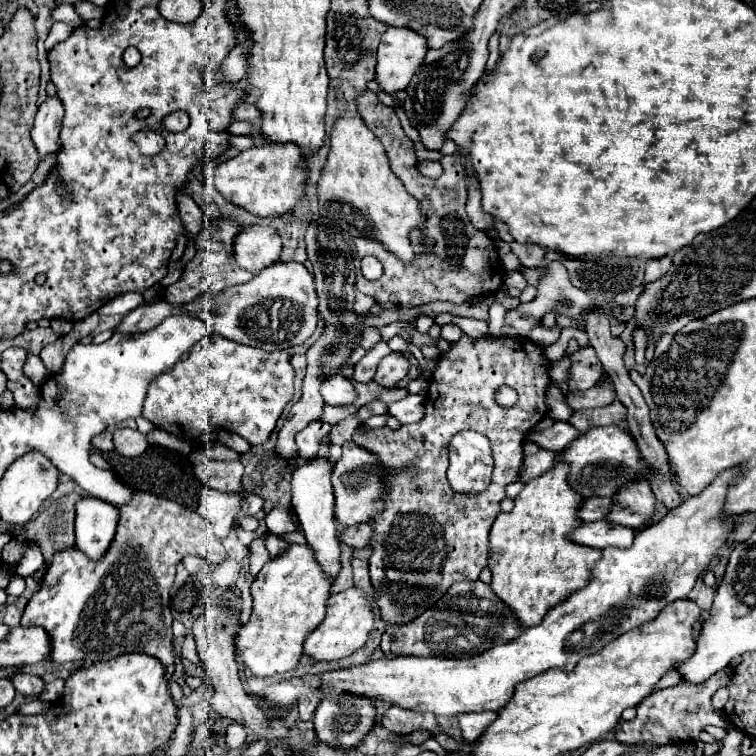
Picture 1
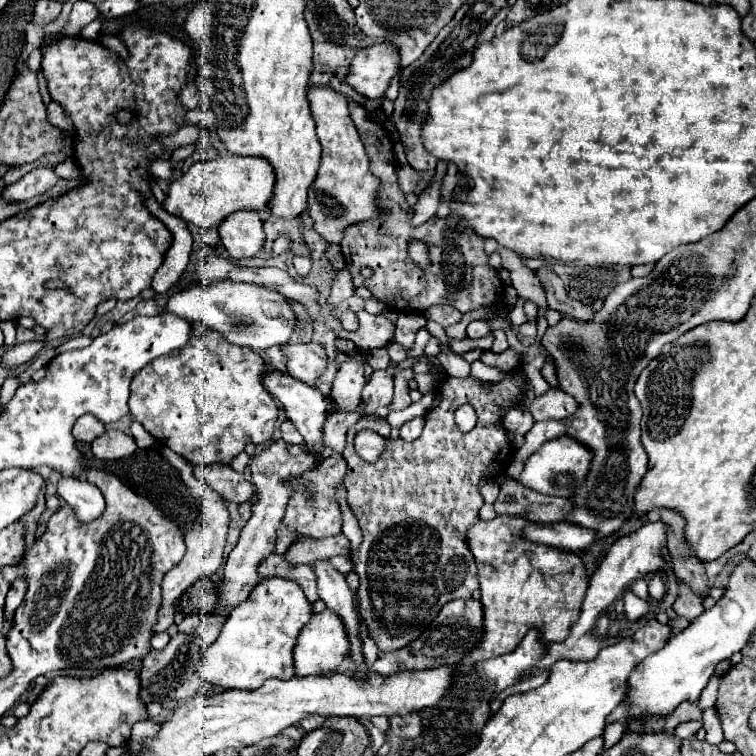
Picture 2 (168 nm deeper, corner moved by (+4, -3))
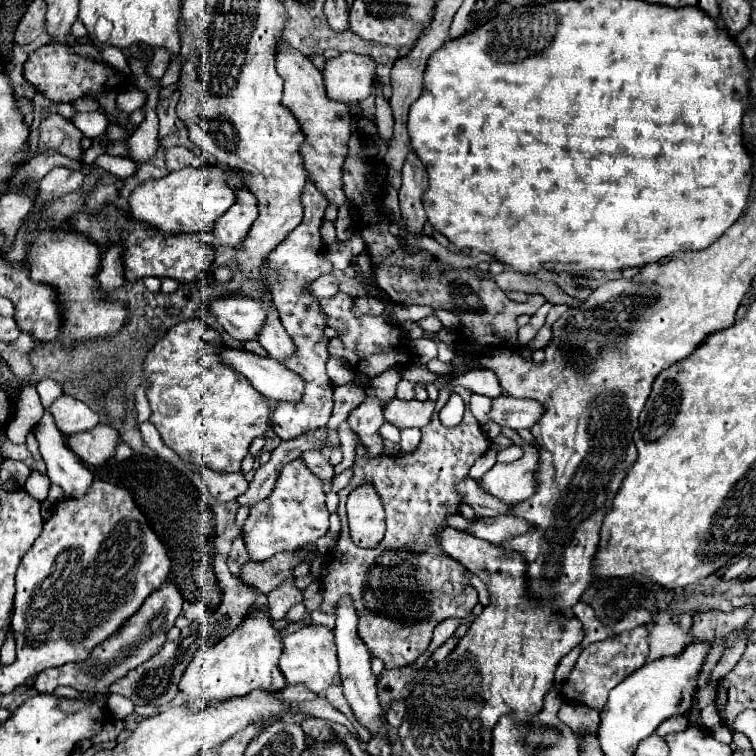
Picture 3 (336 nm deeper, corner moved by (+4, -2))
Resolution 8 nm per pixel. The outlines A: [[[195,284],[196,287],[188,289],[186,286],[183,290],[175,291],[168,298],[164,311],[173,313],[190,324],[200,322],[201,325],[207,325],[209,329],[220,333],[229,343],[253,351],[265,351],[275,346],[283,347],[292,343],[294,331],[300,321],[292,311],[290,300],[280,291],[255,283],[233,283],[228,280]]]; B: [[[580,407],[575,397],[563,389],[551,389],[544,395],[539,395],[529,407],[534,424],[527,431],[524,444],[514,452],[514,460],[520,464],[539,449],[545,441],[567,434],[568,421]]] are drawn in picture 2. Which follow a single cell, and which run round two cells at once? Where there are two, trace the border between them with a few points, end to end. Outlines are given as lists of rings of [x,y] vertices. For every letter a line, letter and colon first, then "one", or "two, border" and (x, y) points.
A: one
B: two, border (568, 418), (536, 420), (534, 422)

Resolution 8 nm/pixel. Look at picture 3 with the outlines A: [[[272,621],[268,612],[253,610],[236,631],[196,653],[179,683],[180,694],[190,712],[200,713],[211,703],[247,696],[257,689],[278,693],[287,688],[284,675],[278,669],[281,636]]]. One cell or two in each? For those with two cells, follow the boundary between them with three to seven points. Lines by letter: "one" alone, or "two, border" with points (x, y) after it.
A: one

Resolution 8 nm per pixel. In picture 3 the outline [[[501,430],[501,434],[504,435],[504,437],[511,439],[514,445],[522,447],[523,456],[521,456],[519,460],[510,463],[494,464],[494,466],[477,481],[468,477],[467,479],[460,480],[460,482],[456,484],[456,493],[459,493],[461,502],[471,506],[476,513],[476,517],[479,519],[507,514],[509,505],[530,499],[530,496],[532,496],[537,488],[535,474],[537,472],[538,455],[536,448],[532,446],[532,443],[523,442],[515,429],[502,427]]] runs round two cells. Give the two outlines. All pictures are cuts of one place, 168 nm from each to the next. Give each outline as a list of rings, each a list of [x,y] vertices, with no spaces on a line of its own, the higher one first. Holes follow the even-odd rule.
[[[502,427],[502,435],[511,439],[514,445],[523,449],[523,456],[510,463],[496,463],[476,482],[479,487],[492,497],[513,505],[522,500],[530,499],[536,491],[538,455],[532,443],[523,442],[515,429]]]
[[[472,478],[462,479],[456,484],[461,502],[471,506],[479,519],[507,514],[509,505],[484,492],[479,483]]]

